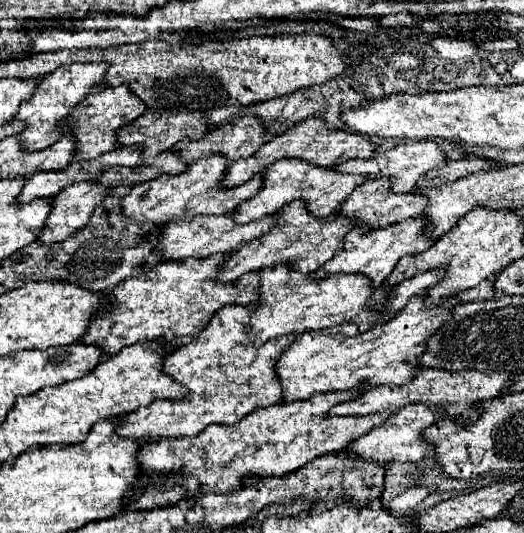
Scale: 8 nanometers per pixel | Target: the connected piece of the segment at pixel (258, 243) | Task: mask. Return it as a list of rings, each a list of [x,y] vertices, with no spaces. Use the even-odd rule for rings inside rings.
[[[294,200],[292,204],[288,204],[280,210],[280,220],[270,232],[262,234],[260,238],[254,238],[252,242],[240,246],[234,254],[228,256],[222,270],[218,272],[216,280],[230,282],[230,280],[240,278],[246,272],[262,270],[262,268],[278,264],[278,262],[288,262],[296,270],[302,270],[302,272],[314,272],[324,262],[328,262],[330,256],[334,256],[336,252],[340,252],[340,248],[344,248],[344,236],[352,230],[352,226],[354,226],[354,220],[350,216],[330,214],[326,218],[316,218],[304,206],[304,200]]]

